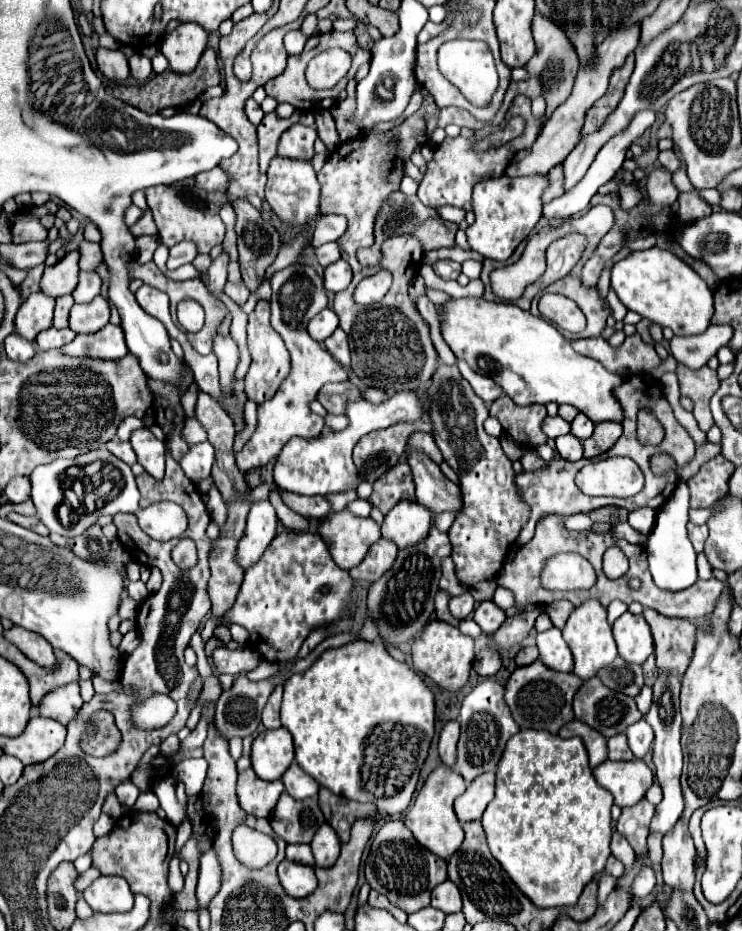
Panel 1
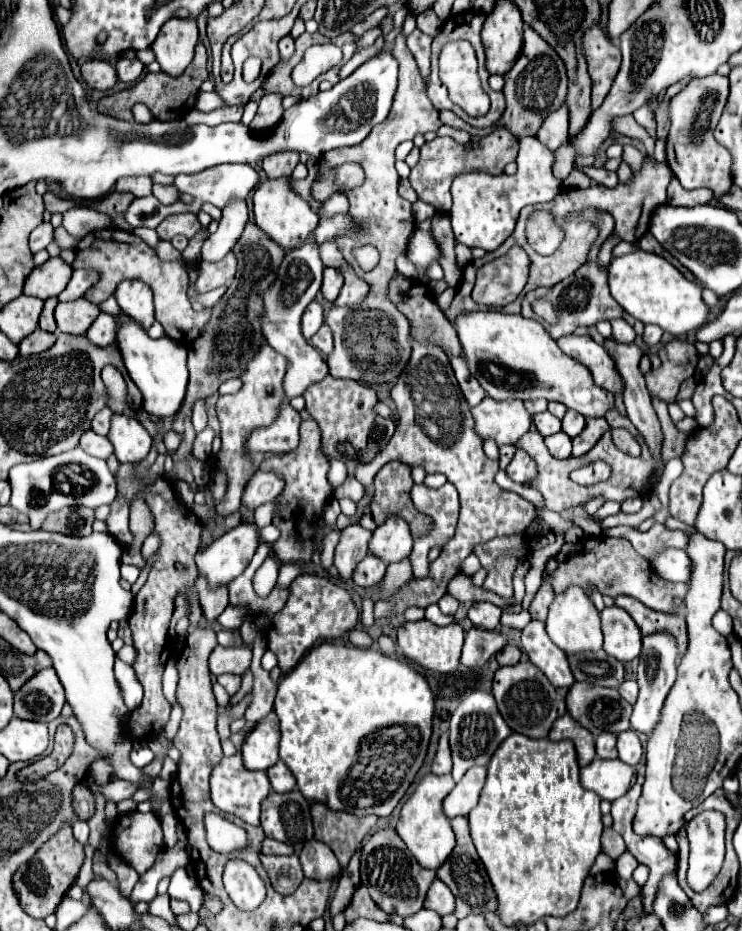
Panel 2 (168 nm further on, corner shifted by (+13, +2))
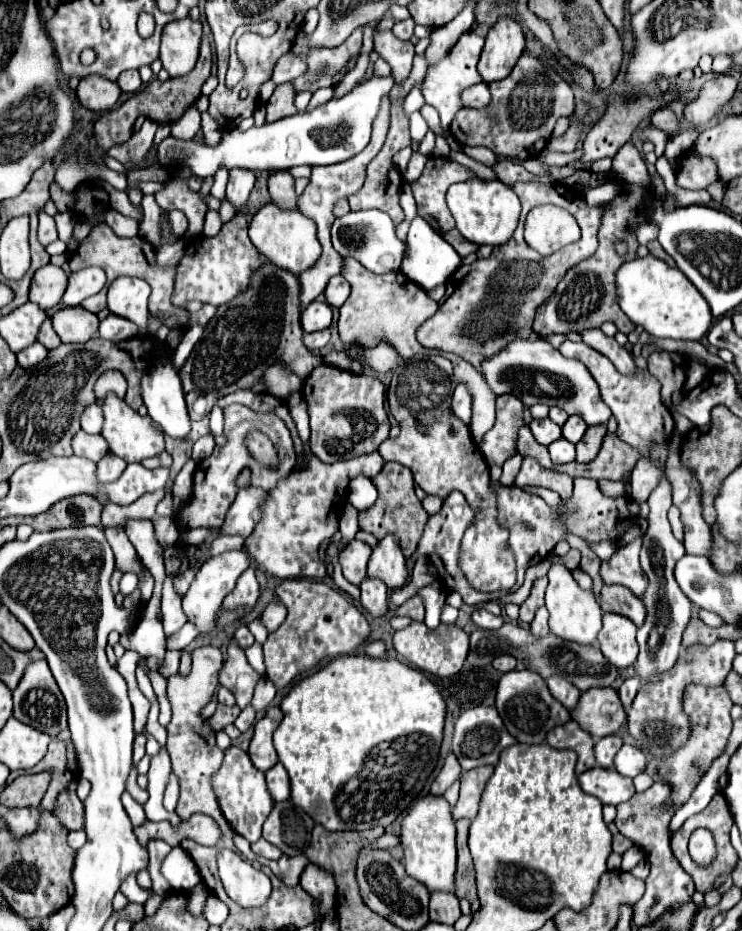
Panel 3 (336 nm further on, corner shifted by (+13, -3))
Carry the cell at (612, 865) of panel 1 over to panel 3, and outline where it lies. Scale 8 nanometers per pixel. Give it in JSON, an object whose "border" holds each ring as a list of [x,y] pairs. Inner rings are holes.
{"border":[[[469,819],[457,821],[457,873],[455,873],[455,895],[459,899],[467,899],[469,903],[477,899],[475,885],[475,865],[467,847],[467,831]]]}

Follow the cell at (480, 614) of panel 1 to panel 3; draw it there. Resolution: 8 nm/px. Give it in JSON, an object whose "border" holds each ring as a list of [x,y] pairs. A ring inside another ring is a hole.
{"border":[[[481,607],[481,609],[473,611],[473,623],[481,629],[499,629],[503,625],[503,617],[497,617]]]}

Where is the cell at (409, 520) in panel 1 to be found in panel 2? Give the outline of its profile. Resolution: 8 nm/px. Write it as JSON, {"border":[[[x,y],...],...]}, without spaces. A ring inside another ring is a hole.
{"border":[[[389,516],[387,522],[373,532],[373,538],[369,542],[369,552],[387,564],[401,562],[411,554],[411,548],[413,536],[407,522],[393,516]]]}

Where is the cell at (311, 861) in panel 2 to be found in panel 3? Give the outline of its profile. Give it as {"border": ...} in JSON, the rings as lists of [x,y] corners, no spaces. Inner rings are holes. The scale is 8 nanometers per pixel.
{"border":[[[309,863],[301,875],[299,883],[313,899],[321,903],[321,915],[325,915],[337,901],[337,885],[331,871]]]}

